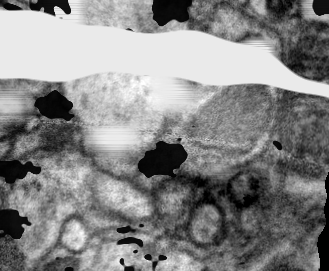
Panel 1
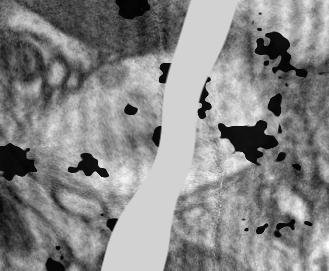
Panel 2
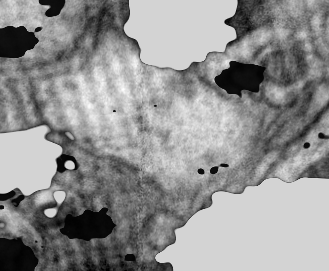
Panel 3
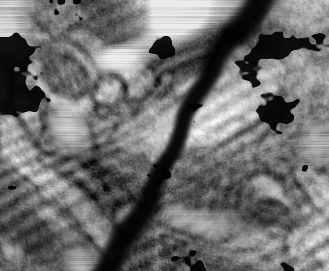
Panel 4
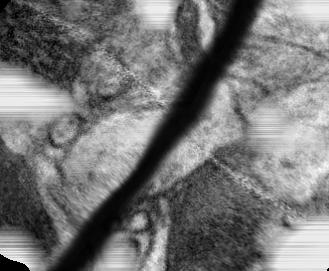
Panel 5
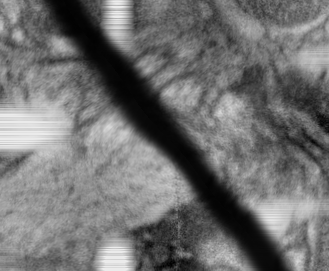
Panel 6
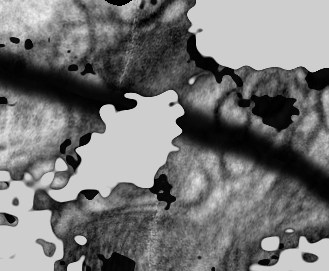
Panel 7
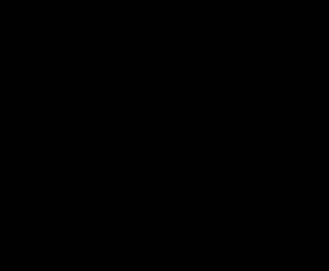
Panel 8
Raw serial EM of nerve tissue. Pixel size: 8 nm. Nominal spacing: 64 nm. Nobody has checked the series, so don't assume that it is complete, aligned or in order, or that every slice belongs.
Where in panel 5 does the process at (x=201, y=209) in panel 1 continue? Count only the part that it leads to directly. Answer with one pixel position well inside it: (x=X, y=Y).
(x=64, y=128)

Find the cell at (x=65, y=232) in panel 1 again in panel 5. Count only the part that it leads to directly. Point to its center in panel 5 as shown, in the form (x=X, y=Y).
(x=138, y=220)

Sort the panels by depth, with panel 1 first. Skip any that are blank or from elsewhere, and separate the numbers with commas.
1, 6, 7, 4, 3, 2, 5

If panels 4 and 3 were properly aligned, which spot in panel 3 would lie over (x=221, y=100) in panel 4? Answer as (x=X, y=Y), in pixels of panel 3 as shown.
(x=86, y=110)

